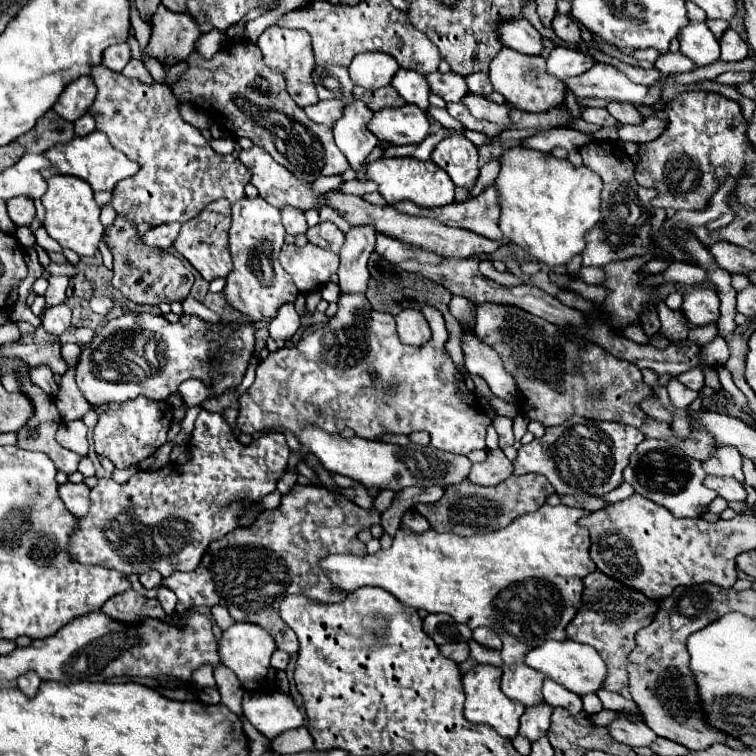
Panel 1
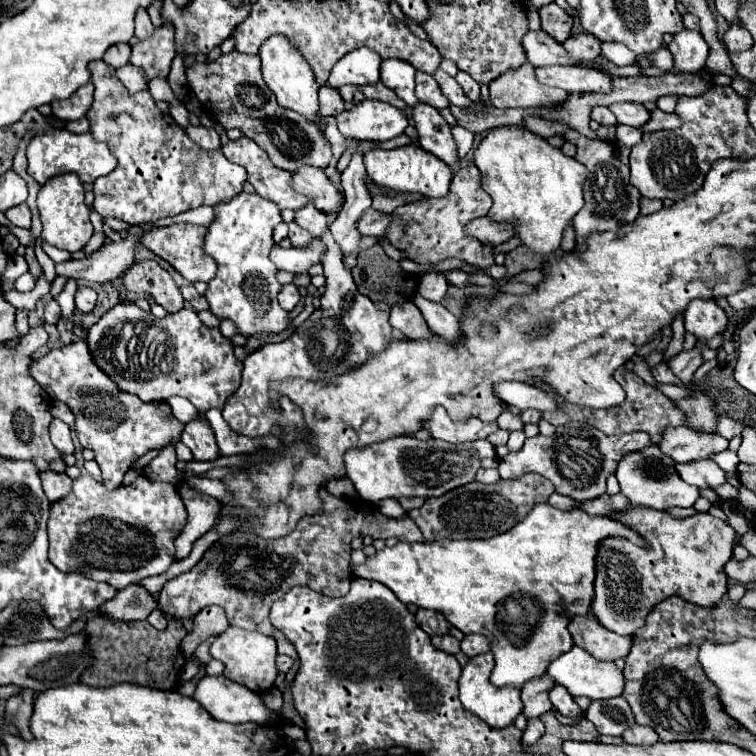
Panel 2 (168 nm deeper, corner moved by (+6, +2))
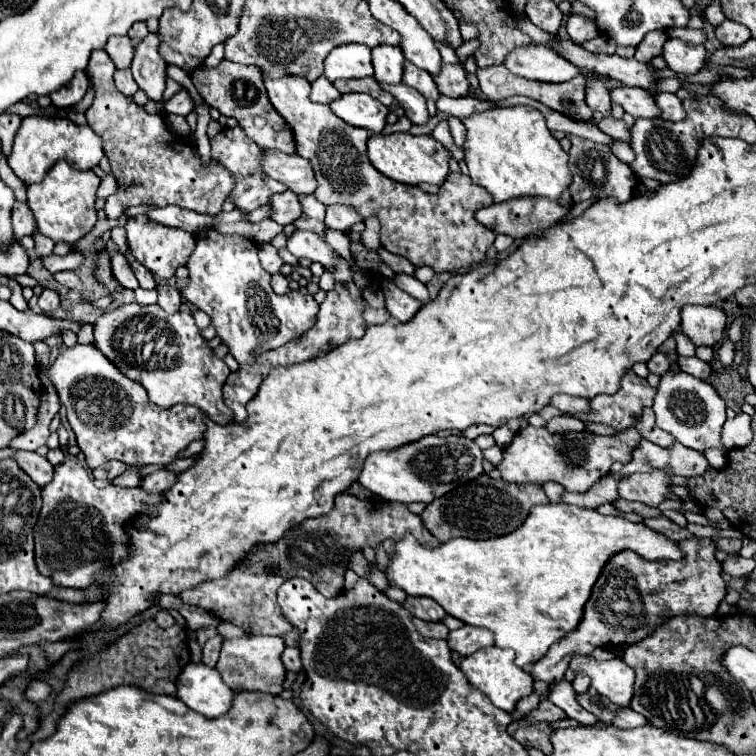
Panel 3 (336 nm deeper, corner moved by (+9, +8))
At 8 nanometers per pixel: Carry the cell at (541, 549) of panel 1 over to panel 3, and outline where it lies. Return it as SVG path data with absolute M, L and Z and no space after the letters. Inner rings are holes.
M546 504L532 508L526 522L512 534L472 540L472 538L452 538L434 550L416 544L412 534L406 534L396 542L396 552L390 558L386 578L406 590L410 596L430 596L442 608L470 626L488 628L494 632L498 648L512 648L516 652L516 664L526 668L528 664L540 660L548 648L562 636L572 632L580 618L590 590L598 580L604 564L616 552L632 550L644 560L682 560L684 552L668 536L644 526L642 522L630 522L622 516L604 516L596 510L568 506L568 504Z

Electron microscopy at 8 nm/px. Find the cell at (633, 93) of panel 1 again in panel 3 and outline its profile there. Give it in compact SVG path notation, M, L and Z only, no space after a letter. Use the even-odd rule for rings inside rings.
M534 42L510 52L504 60L504 66L516 76L540 82L566 82L580 74L574 64L556 56L552 48L544 48L542 44Z

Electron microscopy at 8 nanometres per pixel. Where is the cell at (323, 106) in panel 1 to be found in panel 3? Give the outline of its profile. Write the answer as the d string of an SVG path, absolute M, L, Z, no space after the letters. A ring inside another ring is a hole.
M320 76L318 80L312 82L312 94L310 94L310 100L312 100L312 102L330 104L330 102L336 100L338 96L340 96L340 92L334 88L334 84L332 84L326 76Z

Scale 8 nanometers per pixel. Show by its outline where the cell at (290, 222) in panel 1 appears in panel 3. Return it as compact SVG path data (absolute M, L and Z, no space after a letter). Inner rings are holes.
M296 230L288 240L288 250L298 258L306 256L312 262L320 262L330 272L332 268L336 268L336 256L332 256L332 248L324 242L324 238L316 236L314 232Z

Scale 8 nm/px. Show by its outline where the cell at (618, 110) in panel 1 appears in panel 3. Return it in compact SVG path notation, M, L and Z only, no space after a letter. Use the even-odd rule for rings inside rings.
M620 86L614 88L610 92L612 100L618 102L628 114L632 114L634 118L658 118L660 116L660 108L654 100L652 94L648 94L642 88L628 88L628 86Z

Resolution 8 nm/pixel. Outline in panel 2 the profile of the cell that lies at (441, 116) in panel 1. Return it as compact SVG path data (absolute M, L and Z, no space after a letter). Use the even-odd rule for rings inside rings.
M459 125L454 126L451 131L457 143L459 160L462 160L473 146L474 134Z

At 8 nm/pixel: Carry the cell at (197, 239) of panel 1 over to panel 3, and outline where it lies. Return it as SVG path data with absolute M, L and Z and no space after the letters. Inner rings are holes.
M132 216L132 218L128 218L126 234L128 234L128 246L130 246L132 254L134 254L134 258L140 264L144 264L152 274L156 274L160 278L172 278L174 270L178 266L186 264L186 260L192 254L192 248L196 244L196 240L194 240L194 236L190 232L152 222L146 216Z

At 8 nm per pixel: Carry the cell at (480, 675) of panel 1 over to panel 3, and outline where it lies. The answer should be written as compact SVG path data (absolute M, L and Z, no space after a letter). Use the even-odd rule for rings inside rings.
M490 646L490 648L484 648L484 650L478 650L474 654L470 654L468 658L462 660L460 664L460 670L466 674L468 682L478 688L480 692L484 692L492 704L504 712L512 712L516 708L516 702L520 698L526 698L532 694L534 686L532 686L532 676L518 668L514 664L514 652L508 650L508 648L498 648L498 646Z

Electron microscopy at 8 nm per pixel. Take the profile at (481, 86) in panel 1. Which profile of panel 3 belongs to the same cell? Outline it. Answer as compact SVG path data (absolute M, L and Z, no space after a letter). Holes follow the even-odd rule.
M442 64L440 72L434 76L434 82L438 86L438 92L444 96L458 98L458 96L466 96L470 92L466 72L456 64Z

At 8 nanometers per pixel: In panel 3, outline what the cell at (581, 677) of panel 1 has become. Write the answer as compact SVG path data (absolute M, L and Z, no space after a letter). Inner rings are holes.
M576 656L570 668L592 678L592 688L610 698L616 706L628 706L634 694L634 670L620 658L598 662L590 656Z

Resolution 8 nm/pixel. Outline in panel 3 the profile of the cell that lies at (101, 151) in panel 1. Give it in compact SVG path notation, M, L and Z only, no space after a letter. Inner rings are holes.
M28 116L22 120L22 126L16 132L14 146L8 156L8 166L20 180L24 180L26 184L34 184L40 182L58 160L66 160L76 170L92 170L102 160L102 156L102 140L92 132L92 128L78 126L68 118Z

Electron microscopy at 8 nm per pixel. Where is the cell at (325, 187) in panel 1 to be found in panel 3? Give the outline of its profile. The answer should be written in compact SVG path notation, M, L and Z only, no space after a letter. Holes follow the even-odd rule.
M404 115L399 117L395 124L387 124L380 134L391 134L394 132L407 132L412 127L411 121Z

